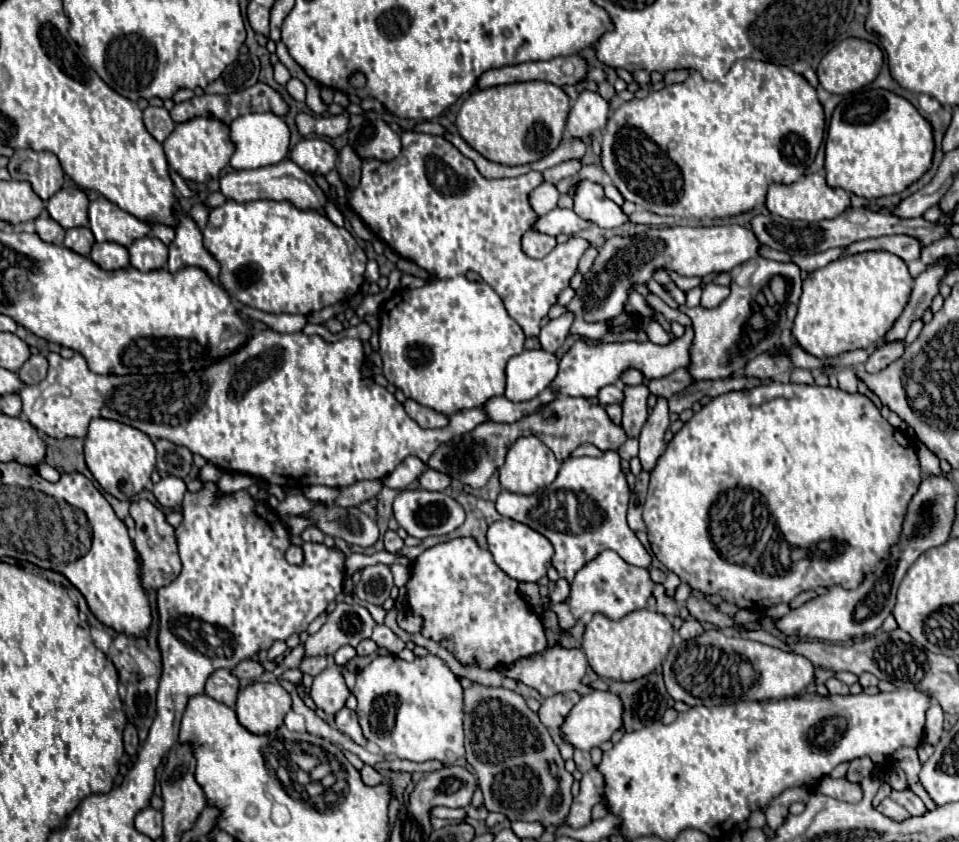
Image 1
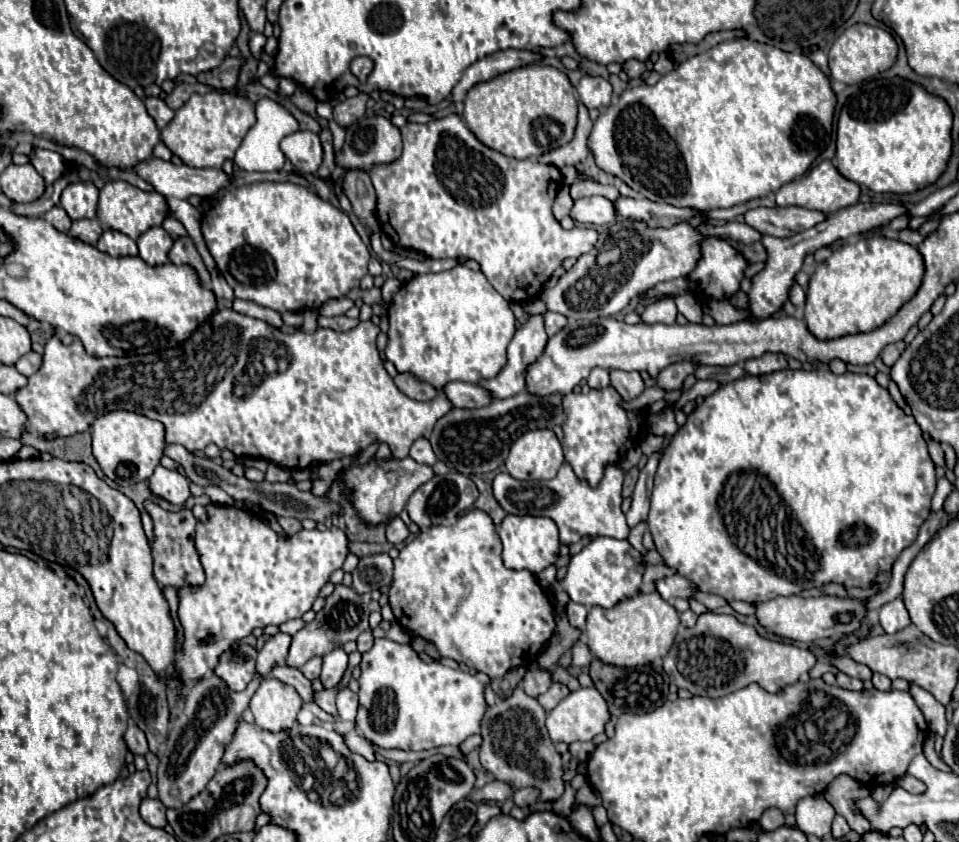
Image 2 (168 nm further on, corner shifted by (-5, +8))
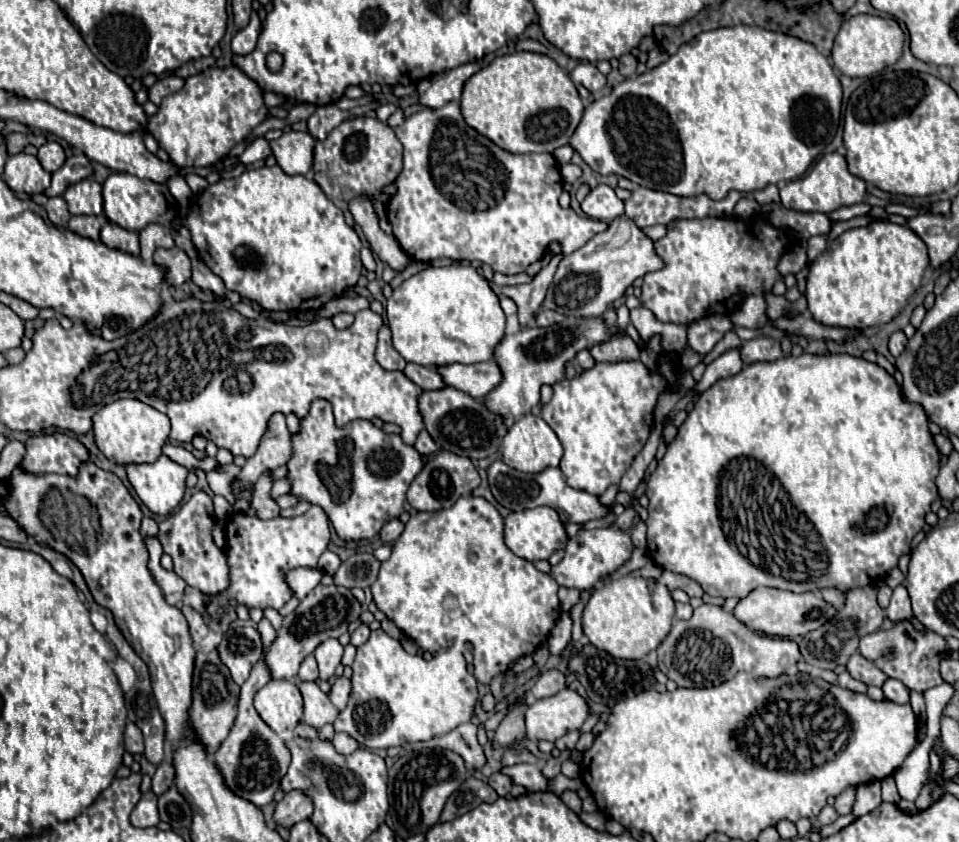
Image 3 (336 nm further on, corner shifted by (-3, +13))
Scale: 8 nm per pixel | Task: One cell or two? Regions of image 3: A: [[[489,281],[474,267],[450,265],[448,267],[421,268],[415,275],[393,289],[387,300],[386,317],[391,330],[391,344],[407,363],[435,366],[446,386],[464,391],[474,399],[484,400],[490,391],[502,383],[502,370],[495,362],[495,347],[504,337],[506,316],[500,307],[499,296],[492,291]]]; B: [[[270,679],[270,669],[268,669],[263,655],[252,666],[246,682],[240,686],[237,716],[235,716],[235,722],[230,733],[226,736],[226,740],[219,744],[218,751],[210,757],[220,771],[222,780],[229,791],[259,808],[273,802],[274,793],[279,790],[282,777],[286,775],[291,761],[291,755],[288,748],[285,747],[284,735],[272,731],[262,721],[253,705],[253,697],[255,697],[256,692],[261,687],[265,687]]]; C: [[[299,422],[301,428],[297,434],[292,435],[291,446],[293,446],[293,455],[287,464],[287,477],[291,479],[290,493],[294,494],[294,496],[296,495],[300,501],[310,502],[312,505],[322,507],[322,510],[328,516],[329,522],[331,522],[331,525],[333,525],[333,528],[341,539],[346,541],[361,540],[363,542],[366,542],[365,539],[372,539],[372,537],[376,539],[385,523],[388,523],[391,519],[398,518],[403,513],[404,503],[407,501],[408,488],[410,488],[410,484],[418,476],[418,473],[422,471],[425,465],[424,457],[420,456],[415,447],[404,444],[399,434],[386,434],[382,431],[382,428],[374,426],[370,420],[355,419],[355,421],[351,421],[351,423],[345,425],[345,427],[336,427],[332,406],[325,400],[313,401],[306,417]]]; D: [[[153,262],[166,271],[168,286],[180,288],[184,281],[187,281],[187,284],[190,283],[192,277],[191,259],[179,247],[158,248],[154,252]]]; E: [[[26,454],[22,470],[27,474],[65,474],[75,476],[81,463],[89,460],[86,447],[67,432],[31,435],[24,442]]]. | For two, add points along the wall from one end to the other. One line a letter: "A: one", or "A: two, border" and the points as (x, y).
A: two, border (492, 359), (472, 364), (453, 362), (437, 368)
B: one
C: one
D: one
E: one

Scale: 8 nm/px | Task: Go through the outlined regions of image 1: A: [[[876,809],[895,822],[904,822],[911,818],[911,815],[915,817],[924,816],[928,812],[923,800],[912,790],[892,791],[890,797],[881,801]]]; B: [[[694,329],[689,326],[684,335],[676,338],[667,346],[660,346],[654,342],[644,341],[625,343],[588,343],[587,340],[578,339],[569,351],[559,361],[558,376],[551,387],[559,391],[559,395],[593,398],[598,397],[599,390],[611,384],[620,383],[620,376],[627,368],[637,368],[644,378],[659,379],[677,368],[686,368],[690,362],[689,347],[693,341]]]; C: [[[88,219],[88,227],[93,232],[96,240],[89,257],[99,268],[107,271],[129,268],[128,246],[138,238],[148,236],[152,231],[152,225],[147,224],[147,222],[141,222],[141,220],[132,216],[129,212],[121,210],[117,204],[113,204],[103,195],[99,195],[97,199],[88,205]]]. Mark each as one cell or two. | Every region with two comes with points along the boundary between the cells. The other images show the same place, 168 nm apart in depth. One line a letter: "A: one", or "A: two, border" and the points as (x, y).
A: two, border (889, 797), (902, 805), (910, 815)
B: one
C: two, border (96, 243), (114, 241), (127, 247)

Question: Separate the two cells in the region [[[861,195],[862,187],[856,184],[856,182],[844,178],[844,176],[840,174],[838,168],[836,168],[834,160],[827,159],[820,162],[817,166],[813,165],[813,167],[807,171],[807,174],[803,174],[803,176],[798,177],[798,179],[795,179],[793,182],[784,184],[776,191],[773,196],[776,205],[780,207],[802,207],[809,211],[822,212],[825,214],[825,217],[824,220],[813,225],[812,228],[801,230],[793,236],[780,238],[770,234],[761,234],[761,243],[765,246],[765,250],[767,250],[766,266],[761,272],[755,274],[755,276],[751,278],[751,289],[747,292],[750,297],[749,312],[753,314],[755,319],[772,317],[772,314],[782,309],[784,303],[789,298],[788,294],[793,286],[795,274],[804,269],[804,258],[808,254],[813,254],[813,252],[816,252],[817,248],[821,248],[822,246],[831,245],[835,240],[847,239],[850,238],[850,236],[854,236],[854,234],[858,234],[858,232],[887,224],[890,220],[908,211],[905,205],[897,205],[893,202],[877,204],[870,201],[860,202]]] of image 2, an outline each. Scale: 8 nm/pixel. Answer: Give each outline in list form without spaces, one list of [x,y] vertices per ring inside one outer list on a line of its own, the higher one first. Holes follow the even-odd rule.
[[[823,160],[820,164],[813,165],[807,174],[798,177],[793,182],[784,184],[773,196],[776,205],[780,207],[802,207],[809,211],[822,212],[825,215],[841,209],[852,207],[859,203],[862,187],[848,178],[844,178],[836,168],[834,160]]]
[[[870,201],[859,202],[852,207],[825,215],[820,223],[807,230],[801,230],[793,236],[780,238],[770,234],[761,234],[761,243],[767,250],[766,266],[751,278],[751,289],[747,292],[750,297],[749,312],[755,319],[761,319],[772,317],[772,314],[780,311],[789,298],[788,294],[793,286],[795,274],[804,269],[804,258],[816,252],[817,248],[831,245],[835,240],[850,238],[858,232],[887,224],[907,211],[905,205],[897,205],[893,202],[877,204]]]

